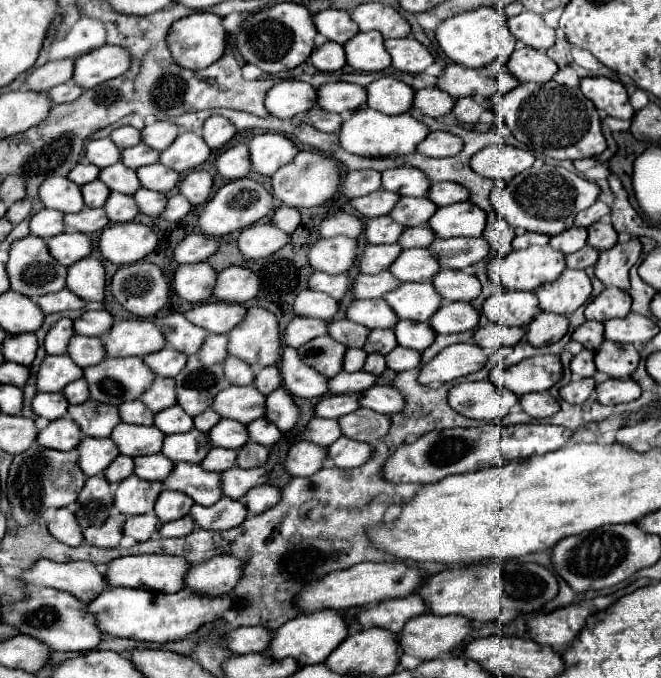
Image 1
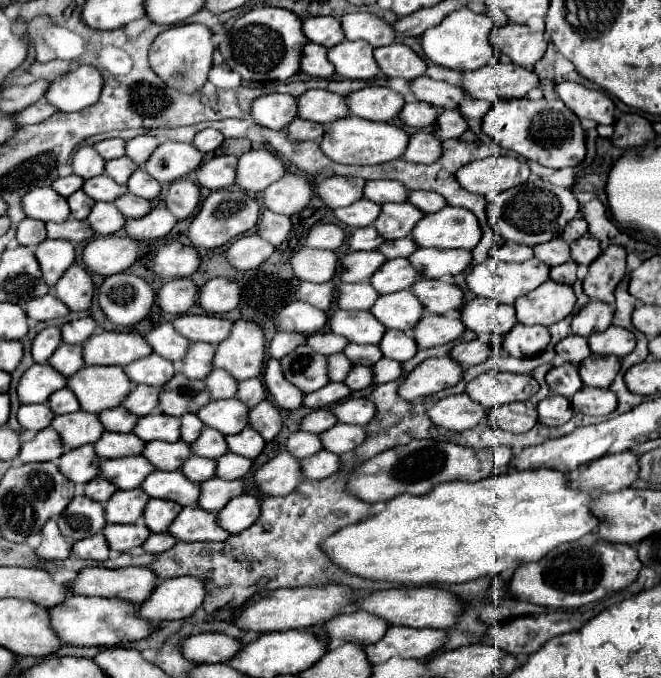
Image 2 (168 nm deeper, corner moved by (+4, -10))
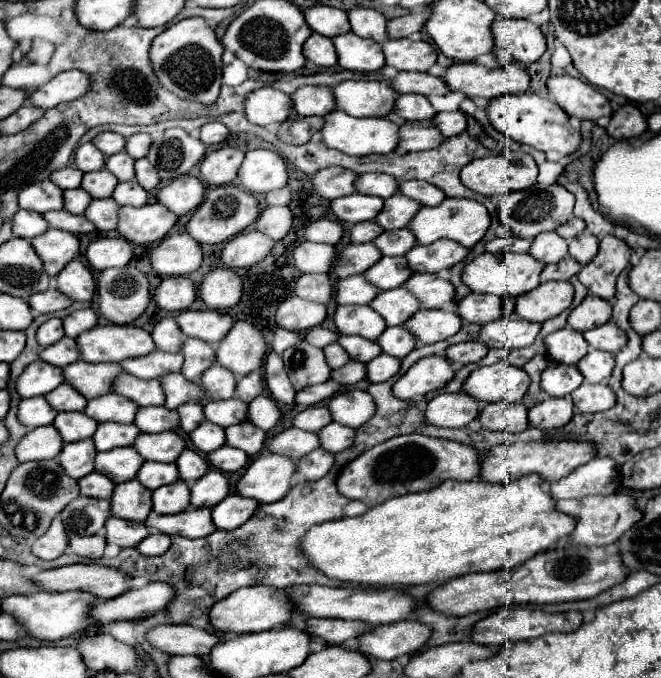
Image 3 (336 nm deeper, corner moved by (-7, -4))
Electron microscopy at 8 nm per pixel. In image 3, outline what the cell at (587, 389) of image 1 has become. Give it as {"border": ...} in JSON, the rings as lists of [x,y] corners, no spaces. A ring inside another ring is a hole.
{"border":[[[550,397],[546,401],[536,403],[530,409],[528,417],[532,421],[532,427],[550,431],[568,425],[572,415],[574,415],[574,403],[570,397]]]}

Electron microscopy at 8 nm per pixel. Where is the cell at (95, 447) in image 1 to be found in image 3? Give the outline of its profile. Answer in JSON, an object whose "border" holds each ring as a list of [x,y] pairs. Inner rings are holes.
{"border":[[[82,439],[76,443],[66,443],[58,461],[70,477],[82,479],[94,471],[94,457],[96,457],[96,447],[92,439]]]}

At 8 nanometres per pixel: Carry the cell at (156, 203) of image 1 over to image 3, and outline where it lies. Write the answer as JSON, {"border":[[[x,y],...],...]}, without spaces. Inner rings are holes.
{"border":[[[118,183],[116,191],[112,193],[112,197],[120,203],[120,205],[132,205],[132,207],[142,207],[148,203],[148,193],[136,183]]]}

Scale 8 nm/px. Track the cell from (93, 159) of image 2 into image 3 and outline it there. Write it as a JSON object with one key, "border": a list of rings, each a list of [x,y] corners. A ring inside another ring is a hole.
{"border":[[[84,143],[76,149],[76,163],[78,163],[78,169],[88,173],[88,171],[100,171],[104,169],[104,161],[106,161],[106,155],[96,149],[94,143]]]}

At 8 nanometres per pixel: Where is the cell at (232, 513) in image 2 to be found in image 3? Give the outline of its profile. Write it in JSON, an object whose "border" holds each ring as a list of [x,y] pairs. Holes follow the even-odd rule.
{"border":[[[234,493],[234,495],[228,495],[212,509],[212,521],[214,525],[218,525],[218,529],[232,531],[240,527],[244,521],[248,521],[256,509],[258,509],[258,501],[252,501],[250,497],[240,497]]]}

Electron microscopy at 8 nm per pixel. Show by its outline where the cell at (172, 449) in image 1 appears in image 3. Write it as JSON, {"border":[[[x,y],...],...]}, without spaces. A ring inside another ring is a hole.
{"border":[[[164,431],[164,433],[156,433],[156,435],[142,433],[134,447],[146,461],[174,463],[176,457],[184,451],[186,443],[176,431]]]}

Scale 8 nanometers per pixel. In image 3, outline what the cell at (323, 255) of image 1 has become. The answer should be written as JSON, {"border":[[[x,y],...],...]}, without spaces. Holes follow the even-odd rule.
{"border":[[[304,241],[294,249],[294,263],[302,273],[328,273],[336,257],[336,249],[326,243]]]}

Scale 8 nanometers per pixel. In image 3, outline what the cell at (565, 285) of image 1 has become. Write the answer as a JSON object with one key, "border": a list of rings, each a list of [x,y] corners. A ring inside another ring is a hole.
{"border":[[[548,281],[516,297],[514,315],[526,321],[544,323],[560,315],[564,309],[568,309],[572,301],[574,301],[574,287],[568,281]]]}

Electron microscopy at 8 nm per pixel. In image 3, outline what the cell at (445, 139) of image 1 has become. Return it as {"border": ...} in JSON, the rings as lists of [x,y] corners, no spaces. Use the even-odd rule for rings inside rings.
{"border":[[[416,121],[416,123],[404,123],[400,127],[400,153],[418,151],[416,147],[428,147],[436,149],[440,143],[444,143],[444,135],[432,121]]]}

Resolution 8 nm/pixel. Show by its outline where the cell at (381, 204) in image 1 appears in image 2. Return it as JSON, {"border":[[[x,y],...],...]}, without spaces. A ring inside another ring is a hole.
{"border":[[[359,199],[357,203],[353,203],[349,207],[339,207],[333,211],[333,215],[347,227],[371,225],[379,213],[381,213],[381,205],[371,203],[369,199]]]}

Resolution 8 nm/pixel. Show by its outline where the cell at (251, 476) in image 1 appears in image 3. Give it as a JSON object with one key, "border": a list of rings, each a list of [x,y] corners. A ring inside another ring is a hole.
{"border":[[[210,469],[202,479],[192,483],[190,487],[192,493],[192,507],[214,507],[220,503],[224,497],[230,495],[230,481],[218,471]]]}

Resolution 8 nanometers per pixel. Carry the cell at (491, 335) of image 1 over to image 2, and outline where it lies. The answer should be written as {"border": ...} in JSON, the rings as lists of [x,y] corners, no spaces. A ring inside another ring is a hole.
{"border":[[[475,339],[475,341],[469,341],[469,343],[463,341],[463,343],[455,345],[451,349],[449,357],[453,361],[457,361],[463,369],[467,369],[467,367],[473,367],[473,365],[479,365],[481,361],[485,361],[491,355],[491,351],[493,351],[493,347],[489,343]]]}

